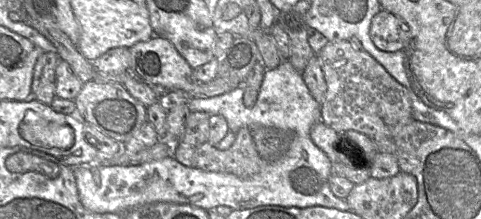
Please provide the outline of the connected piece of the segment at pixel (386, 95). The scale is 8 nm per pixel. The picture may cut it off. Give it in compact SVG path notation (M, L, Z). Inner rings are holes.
M349 40L329 41L316 55L327 84L325 100L321 104L321 121L336 132L354 130L372 140L393 139L394 129L413 119L409 89L399 84L365 50L353 48Z

